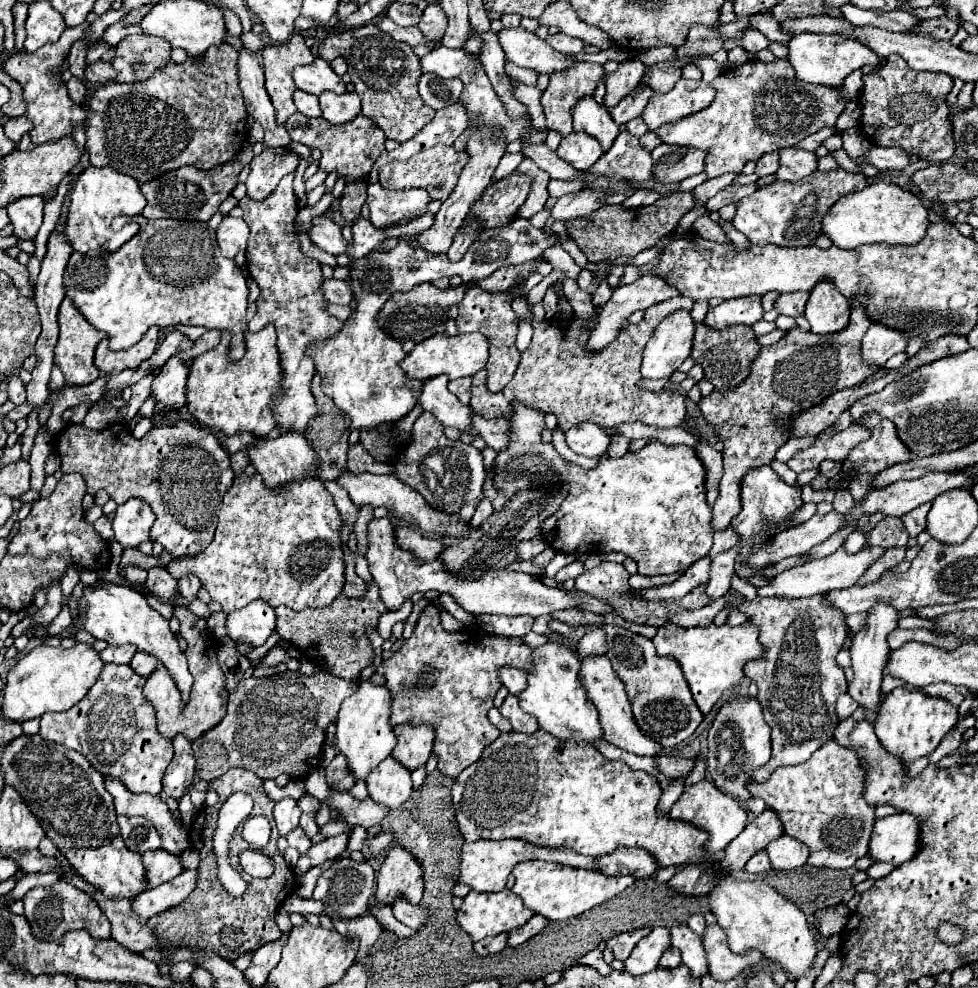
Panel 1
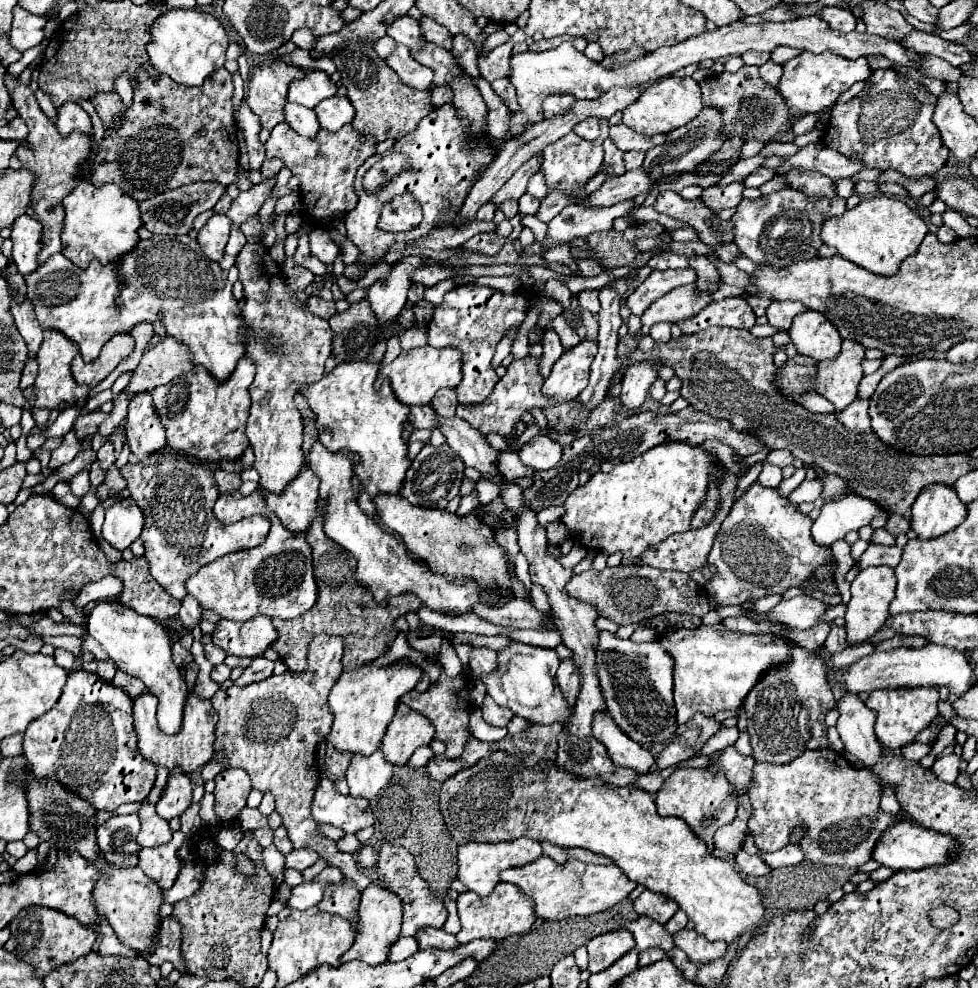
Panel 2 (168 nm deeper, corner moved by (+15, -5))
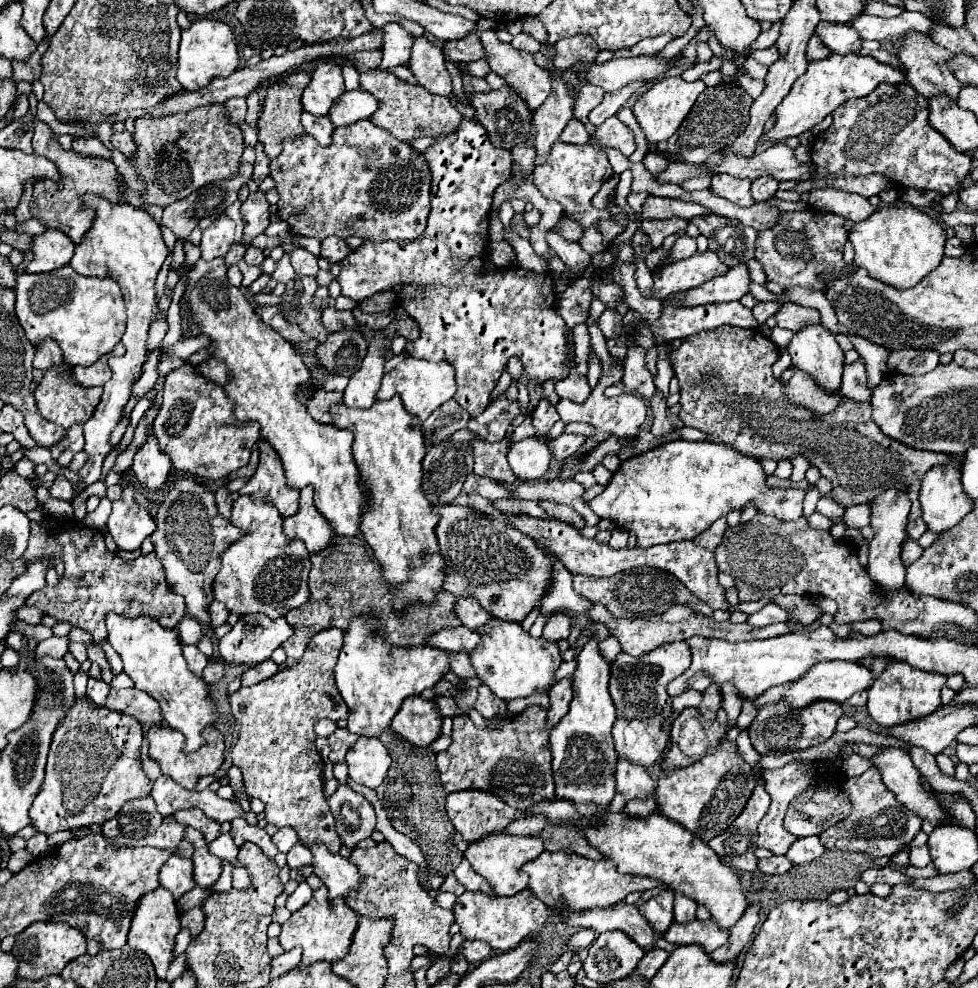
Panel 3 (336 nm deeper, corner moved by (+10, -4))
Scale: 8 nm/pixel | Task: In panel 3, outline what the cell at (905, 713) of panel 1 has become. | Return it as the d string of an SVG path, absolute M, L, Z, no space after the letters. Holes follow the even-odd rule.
M890 661L886 671L868 689L868 713L882 729L892 729L896 725L916 721L940 707L940 689L944 683L946 675L916 669L906 661Z

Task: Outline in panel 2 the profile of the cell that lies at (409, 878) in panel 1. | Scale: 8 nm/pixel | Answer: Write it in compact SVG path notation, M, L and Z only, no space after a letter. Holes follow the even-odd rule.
M369 884L361 894L361 902L357 908L357 924L351 924L353 932L355 932L353 944L341 956L341 964L351 962L351 960L363 960L371 966L385 964L387 956L389 956L389 948L395 944L395 940L399 938L399 932L401 932L401 916L403 916L401 908L403 908L403 904L393 892L389 892L377 884Z

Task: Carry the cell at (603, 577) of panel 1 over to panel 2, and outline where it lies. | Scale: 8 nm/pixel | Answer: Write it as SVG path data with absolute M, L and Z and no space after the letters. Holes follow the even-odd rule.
M617 566L605 568L601 572L589 570L575 574L567 584L569 596L589 602L597 608L599 616L623 626L623 624L637 624L661 612L689 612L695 616L705 616L709 612L705 590L685 572L671 572L671 570L657 570L651 566Z

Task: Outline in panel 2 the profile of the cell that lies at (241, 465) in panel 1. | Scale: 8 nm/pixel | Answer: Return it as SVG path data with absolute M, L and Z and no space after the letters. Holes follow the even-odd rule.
M215 470L215 482L221 494L229 494L235 492L241 484L241 476L237 472L225 472L225 470Z

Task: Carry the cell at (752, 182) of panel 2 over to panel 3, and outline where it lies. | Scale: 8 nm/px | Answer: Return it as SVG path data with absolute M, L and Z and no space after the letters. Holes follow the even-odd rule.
M758 177L752 181L752 197L756 201L766 201L774 195L774 191L778 189L778 179L772 179L772 177Z

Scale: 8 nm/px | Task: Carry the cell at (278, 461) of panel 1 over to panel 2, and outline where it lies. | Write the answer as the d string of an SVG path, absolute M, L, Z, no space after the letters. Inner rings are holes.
M301 468L299 476L283 494L267 492L267 506L277 514L281 524L293 532L307 532L317 516L319 480L309 468Z

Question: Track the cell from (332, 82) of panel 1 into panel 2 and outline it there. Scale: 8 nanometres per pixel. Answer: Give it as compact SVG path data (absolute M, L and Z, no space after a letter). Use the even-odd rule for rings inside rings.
M313 70L301 80L293 80L289 86L289 100L307 108L315 108L321 100L337 94L337 86L329 80L329 74Z

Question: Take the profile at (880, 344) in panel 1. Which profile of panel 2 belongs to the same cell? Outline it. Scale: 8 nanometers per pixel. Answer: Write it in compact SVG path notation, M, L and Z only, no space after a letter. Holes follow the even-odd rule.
M843 340L841 352L835 360L817 364L815 392L825 396L837 412L855 400L857 386L863 378L863 360L865 348L853 340Z

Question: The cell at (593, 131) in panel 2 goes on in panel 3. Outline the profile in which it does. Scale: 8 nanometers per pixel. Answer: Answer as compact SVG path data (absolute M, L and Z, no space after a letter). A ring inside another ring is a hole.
M570 119L570 123L566 125L566 129L560 135L560 141L576 143L576 145L584 145L584 143L588 143L588 139L590 139L590 135L588 135L584 123L580 123L578 119Z

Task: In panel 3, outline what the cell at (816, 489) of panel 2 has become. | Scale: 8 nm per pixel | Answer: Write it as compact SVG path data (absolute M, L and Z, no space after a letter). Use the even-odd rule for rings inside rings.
M678 439L664 443L662 447L650 449L642 455L636 455L632 459L626 459L620 465L620 469L612 475L604 491L592 501L588 501L588 507L600 519L610 519L616 525L616 529L634 533L638 539L638 547L652 547L658 543L694 539L698 533L702 533L702 529L710 527L710 523L714 523L718 517L726 515L732 509L744 509L748 501L752 501L758 511L766 511L768 515L778 515L778 519L786 519L786 521L798 519L802 515L804 495L806 493L796 487L790 489L768 487L766 475L758 459L734 451L730 445Z

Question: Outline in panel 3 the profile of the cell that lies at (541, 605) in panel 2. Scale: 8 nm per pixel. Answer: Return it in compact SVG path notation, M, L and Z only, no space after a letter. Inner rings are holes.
M558 613L558 615L550 615L546 619L544 625L544 639L554 641L554 639L566 639L570 635L570 619L566 619L566 615Z

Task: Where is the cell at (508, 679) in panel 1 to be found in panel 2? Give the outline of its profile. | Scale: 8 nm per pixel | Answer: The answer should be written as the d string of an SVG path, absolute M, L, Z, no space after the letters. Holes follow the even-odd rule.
M473 646L471 654L469 654L469 668L475 674L475 678L481 678L483 674L491 672L493 668L497 668L495 662L495 650L485 648L485 646Z

